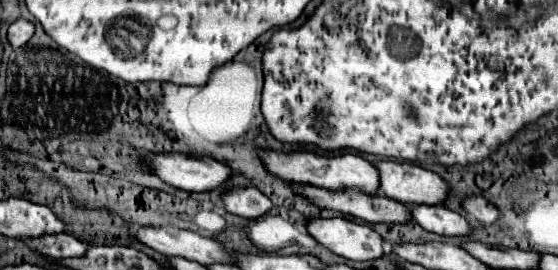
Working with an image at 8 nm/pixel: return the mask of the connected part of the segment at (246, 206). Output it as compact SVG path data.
M255 187L233 189L223 195L223 203L229 213L245 219L257 219L273 207L273 203Z

